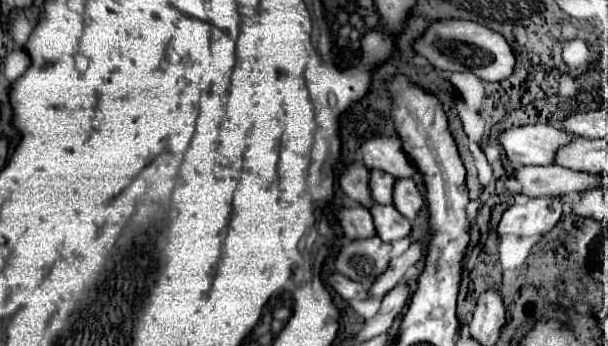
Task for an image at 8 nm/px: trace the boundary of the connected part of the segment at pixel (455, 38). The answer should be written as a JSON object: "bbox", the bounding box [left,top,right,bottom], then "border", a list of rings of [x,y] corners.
{"bbox":[412,18,514,82],"border":[[[462,18],[436,20],[414,40],[412,48],[438,70],[472,72],[486,82],[500,82],[514,70],[514,54],[508,42],[504,42],[504,38],[500,38],[500,34],[496,34],[494,30]]]}

